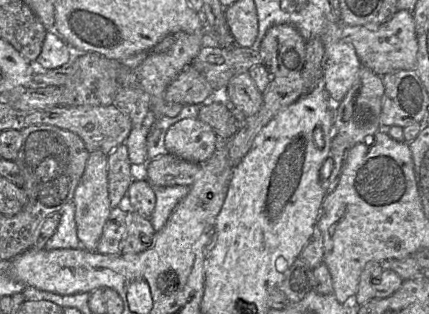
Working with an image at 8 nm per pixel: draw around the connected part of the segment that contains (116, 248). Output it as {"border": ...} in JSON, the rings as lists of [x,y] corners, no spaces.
{"border":[[[123,206],[112,208],[105,223],[96,252],[107,255],[118,255],[128,226],[130,209]]]}

